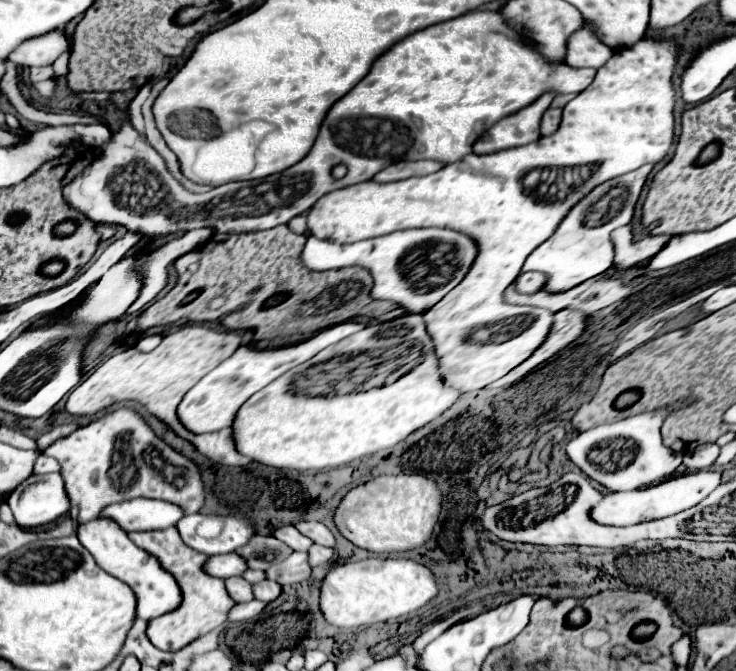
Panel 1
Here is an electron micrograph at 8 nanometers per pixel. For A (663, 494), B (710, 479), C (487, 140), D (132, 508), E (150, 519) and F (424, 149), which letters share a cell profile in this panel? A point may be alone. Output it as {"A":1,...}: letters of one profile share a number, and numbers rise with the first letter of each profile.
{"A":1,"B":1,"C":2,"D":3,"E":3,"F":4}

